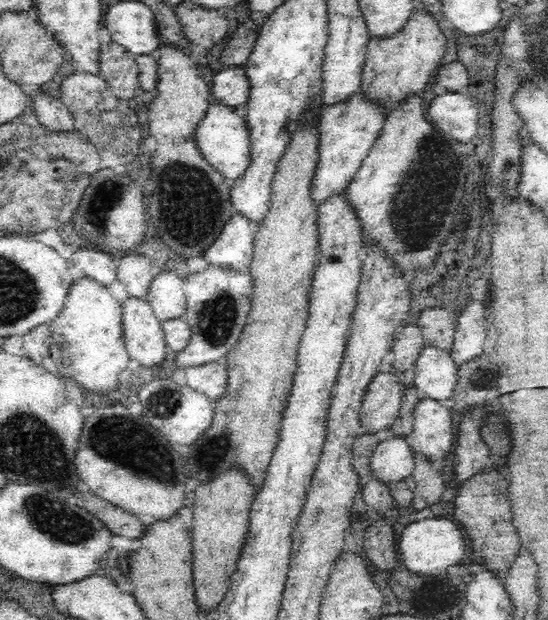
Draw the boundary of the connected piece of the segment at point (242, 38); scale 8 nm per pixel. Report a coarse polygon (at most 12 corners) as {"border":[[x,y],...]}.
{"border":[[249,17],[219,57],[225,67],[245,65],[261,26]]}

